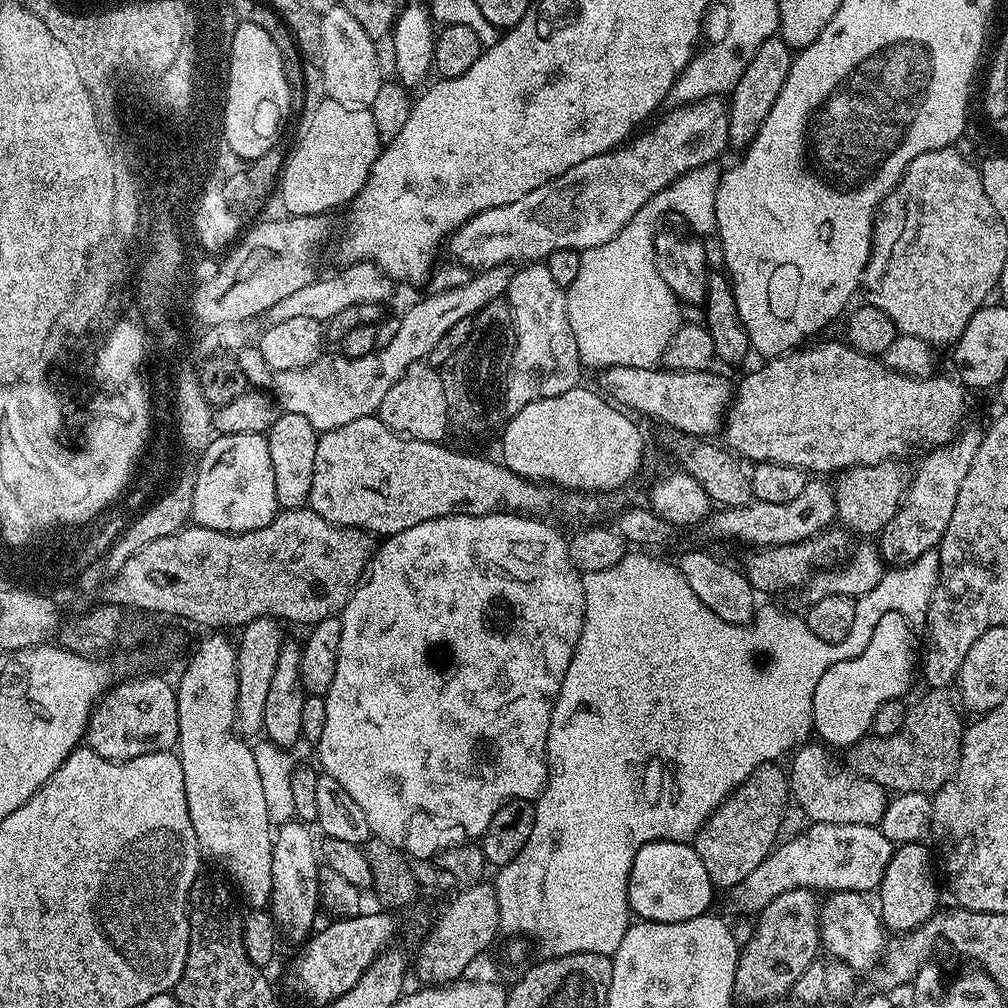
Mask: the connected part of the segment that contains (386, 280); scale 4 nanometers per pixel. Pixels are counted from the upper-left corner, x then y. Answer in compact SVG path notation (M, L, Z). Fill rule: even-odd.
M352 262L347 266L349 268L336 273L334 276L328 276L325 280L323 278L311 280L306 286L294 290L294 294L287 295L280 302L274 302L266 313L267 323L286 322L286 318L314 318L321 322L327 322L334 318L334 314L346 310L346 306L383 305L384 300L391 298L394 282L378 265L367 262Z

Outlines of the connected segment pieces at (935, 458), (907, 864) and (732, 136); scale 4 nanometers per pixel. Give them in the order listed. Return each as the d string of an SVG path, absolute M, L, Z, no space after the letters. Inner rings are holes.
M983 427L967 428L948 443L931 449L925 455L928 457L914 468L904 501L878 536L878 547L885 565L914 563L920 556L929 555L946 534L946 526L950 526L950 514L954 514L954 502L958 500L958 490L962 490L962 482L970 471L970 462L974 462L974 454L978 454L978 446L982 446L985 434Z
M923 843L899 845L887 864L886 874L883 875L883 880L877 889L876 898L881 923L889 931L899 934L917 928L937 911L938 892L932 870L932 858L926 847L928 846Z
M775 35L758 46L754 58L750 58L750 66L742 70L742 78L738 78L727 101L728 142L733 149L747 148L748 143L756 137L756 131L760 129L762 122L766 122L766 114L770 114L770 106L774 106L774 98L778 98L778 93L786 82L786 74L790 74L793 55L793 49L788 47L788 43Z

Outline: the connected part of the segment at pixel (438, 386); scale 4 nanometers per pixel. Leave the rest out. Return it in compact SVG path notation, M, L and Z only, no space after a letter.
M427 362L410 366L396 382L386 390L382 406L378 413L381 422L387 428L407 436L410 440L425 440L431 444L443 441L450 429L446 390L442 390L442 378L439 371Z

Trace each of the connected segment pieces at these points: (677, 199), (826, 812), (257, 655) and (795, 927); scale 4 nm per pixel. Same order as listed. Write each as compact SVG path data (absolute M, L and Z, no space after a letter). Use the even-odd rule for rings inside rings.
M715 163L704 164L701 168L682 174L673 184L667 184L618 235L610 238L610 242L602 242L600 246L588 248L580 253L578 278L574 278L574 282L566 289L566 295L570 330L574 330L574 342L578 342L580 362L585 369L601 370L618 366L655 368L663 361L668 344L682 325L681 305L670 286L662 282L662 274L658 274L654 258L657 229L652 228L652 219L663 212L677 212L682 219L692 223L693 233L715 233L714 198L722 175L721 169L716 167Z
M804 742L791 753L792 765L787 765L788 786L791 799L809 817L809 821L821 824L875 824L879 825L886 814L889 793L878 782L859 776L831 756L823 743Z
M259 616L239 629L240 640L236 644L236 669L238 670L238 698L236 722L245 737L259 733L266 718L266 697L270 690L270 678L274 678L274 666L278 662L278 650L286 639L281 621L271 616ZM245 732L245 733L244 733Z
M810 888L786 890L786 894L778 894L770 906L766 906L755 917L756 925L752 928L752 937L743 941L740 957L736 963L736 973L730 978L730 992L740 1004L764 1004L767 1000L776 1000L779 996L787 997L792 991L794 982L802 975L802 970L817 959L816 951L821 951L820 943L820 910L817 893Z

